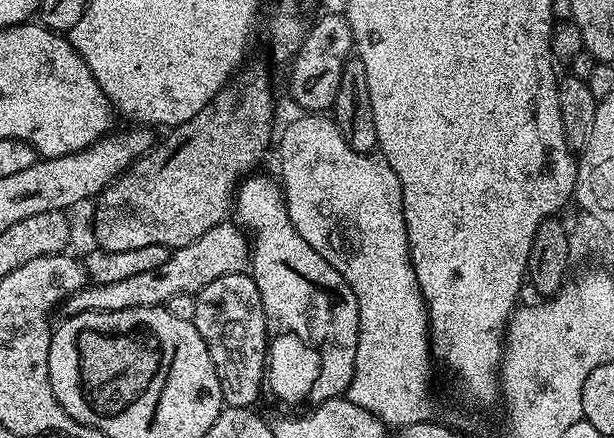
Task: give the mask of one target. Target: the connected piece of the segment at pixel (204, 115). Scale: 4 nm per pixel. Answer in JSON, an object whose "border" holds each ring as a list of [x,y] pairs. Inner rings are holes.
{"border":[[[249,63],[247,66],[241,67],[236,75],[224,85],[222,90],[218,90],[218,94],[206,106],[202,106],[202,110],[198,110],[198,114],[194,114],[194,118],[190,118],[190,122],[179,124],[176,128],[171,129],[167,133],[168,137],[164,141],[157,143],[150,149],[145,156],[139,156],[133,164],[128,167],[125,172],[120,173],[103,192],[100,193],[96,204],[96,217],[92,220],[92,236],[96,239],[95,247],[97,249],[113,252],[114,250],[139,250],[141,246],[166,246],[170,250],[181,248],[182,246],[190,246],[190,242],[194,242],[198,238],[202,238],[202,234],[206,234],[206,230],[210,230],[214,226],[225,223],[228,207],[233,207],[234,193],[241,180],[245,176],[257,171],[256,163],[264,156],[264,151],[268,148],[268,143],[273,143],[274,132],[272,136],[272,80],[268,77],[268,72],[260,64]]]}

